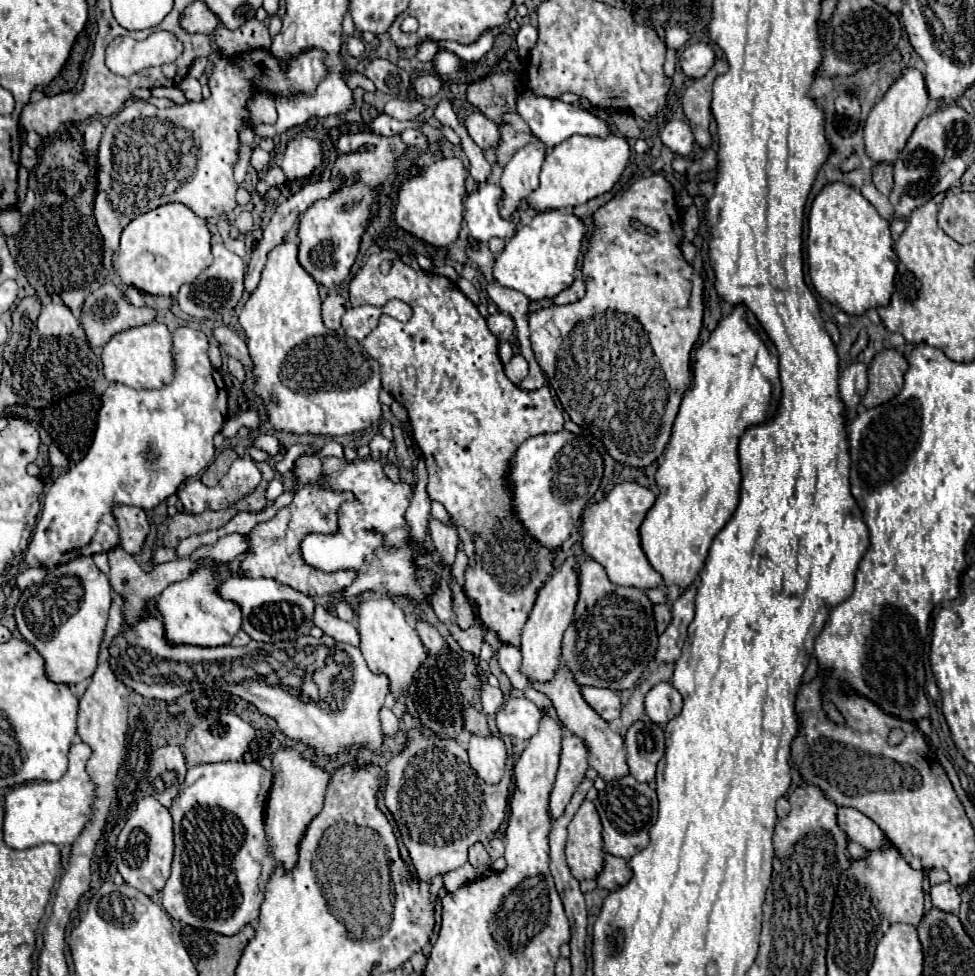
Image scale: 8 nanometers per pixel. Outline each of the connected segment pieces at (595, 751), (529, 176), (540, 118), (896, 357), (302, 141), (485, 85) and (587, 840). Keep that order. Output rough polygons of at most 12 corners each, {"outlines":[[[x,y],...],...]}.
{"outlines":[[[558,670],[532,684],[564,728],[588,746],[588,764],[606,782],[628,774],[618,732]],[[528,144],[502,172],[500,216],[514,220],[538,186],[544,146]],[[530,92],[518,114],[546,148],[574,134],[608,136],[596,114]],[[882,350],[868,366],[866,408],[894,398],[904,386],[906,358]],[[312,138],[286,144],[282,170],[288,180],[308,178],[322,164]],[[516,74],[472,82],[466,100],[494,122],[516,110]],[[590,800],[568,824],[566,862],[576,880],[602,870],[602,824]]]}

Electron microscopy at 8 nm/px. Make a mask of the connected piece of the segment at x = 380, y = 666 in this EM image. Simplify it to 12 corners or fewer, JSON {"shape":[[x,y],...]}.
{"shape":[[392,598],[360,602],[360,650],[404,702],[428,658]]}

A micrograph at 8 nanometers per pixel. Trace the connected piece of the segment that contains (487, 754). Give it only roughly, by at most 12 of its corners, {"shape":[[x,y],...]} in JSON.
{"shape":[[472,736],[470,766],[484,782],[500,782],[506,748],[498,736]]}

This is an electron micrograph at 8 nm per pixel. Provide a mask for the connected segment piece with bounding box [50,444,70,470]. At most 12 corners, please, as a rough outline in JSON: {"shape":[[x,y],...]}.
{"shape":[[52,444],[50,462],[56,468],[70,468],[66,456]]}

